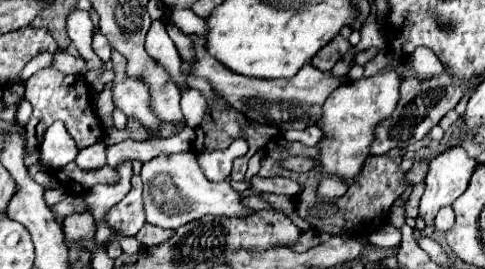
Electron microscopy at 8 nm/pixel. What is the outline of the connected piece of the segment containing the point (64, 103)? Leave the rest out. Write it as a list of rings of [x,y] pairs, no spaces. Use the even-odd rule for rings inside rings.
[[[52,67],[39,70],[30,78],[30,92],[26,92],[26,100],[30,100],[32,106],[34,106],[34,112],[32,112],[28,124],[25,126],[27,145],[31,151],[35,147],[39,147],[44,130],[56,120],[64,122],[68,134],[74,138],[76,146],[80,146],[80,148],[92,146],[92,144],[96,144],[104,138],[104,128],[102,128],[102,124],[100,124],[100,120],[94,112],[94,106],[90,102],[88,84],[86,84],[84,76],[80,76],[80,74],[66,76],[66,74],[60,74],[58,70]],[[42,90],[48,92],[48,94],[40,94]]]

